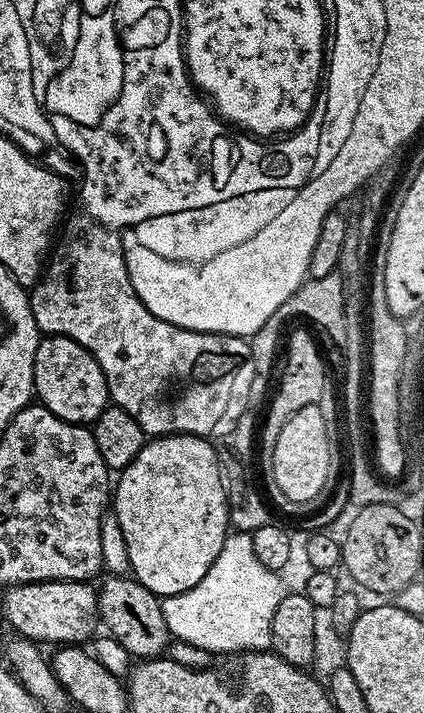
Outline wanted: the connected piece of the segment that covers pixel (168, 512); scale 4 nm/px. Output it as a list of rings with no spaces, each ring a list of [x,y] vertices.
[[[157,436],[145,442],[134,462],[119,473],[120,481],[115,481],[114,508],[120,513],[117,520],[126,542],[131,575],[158,597],[177,596],[198,586],[228,537],[230,505],[219,476],[216,447],[202,436]]]

